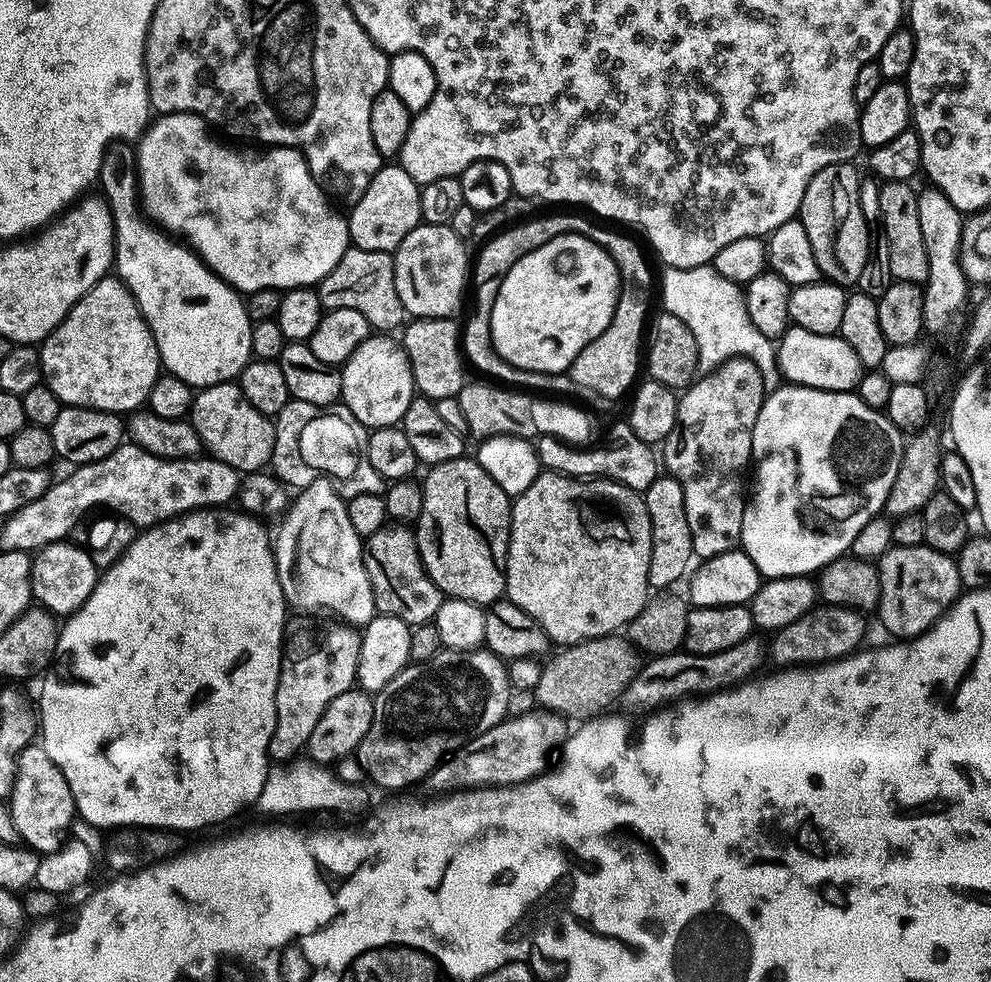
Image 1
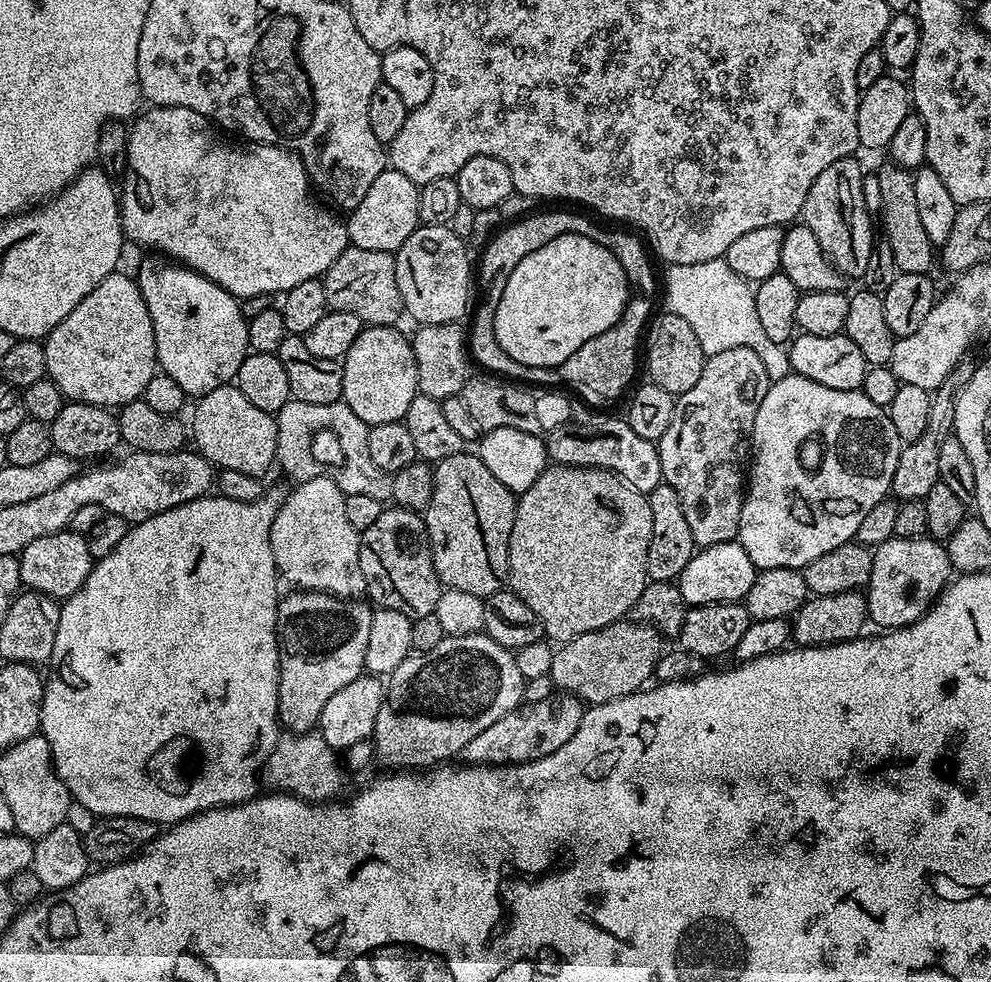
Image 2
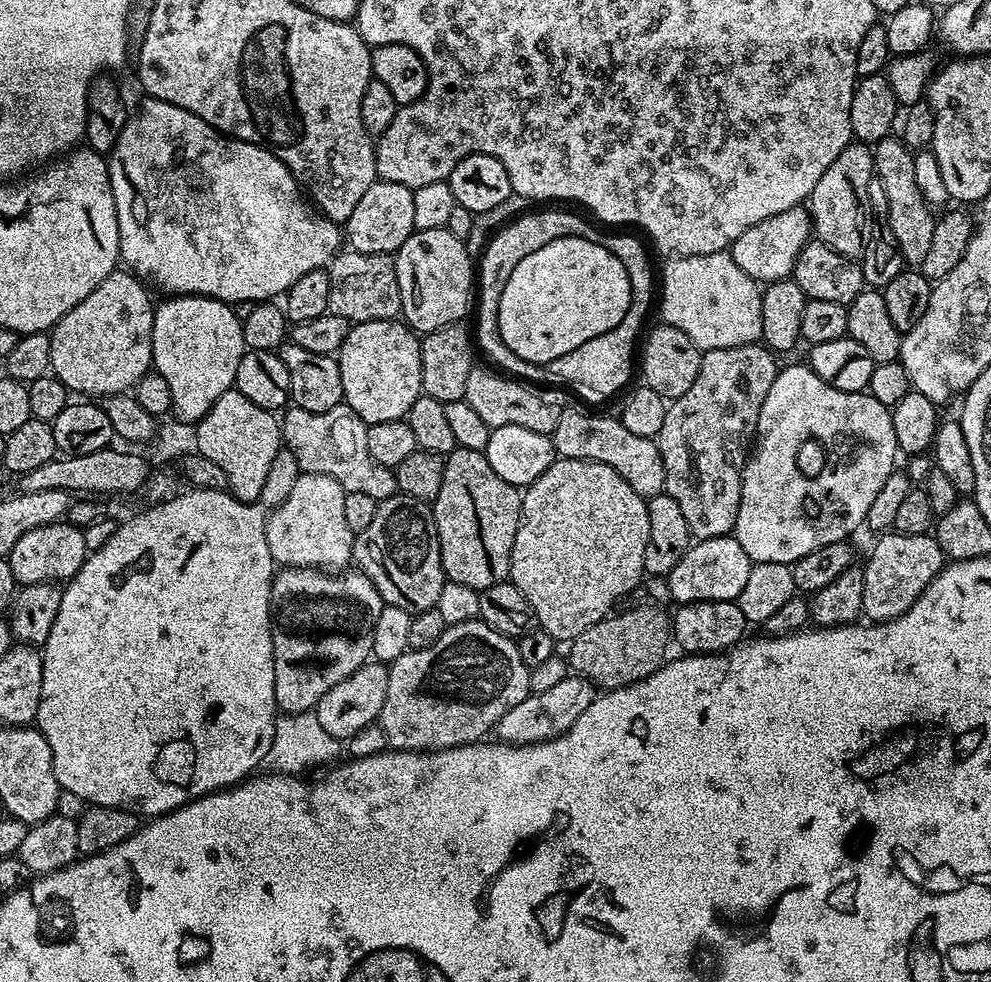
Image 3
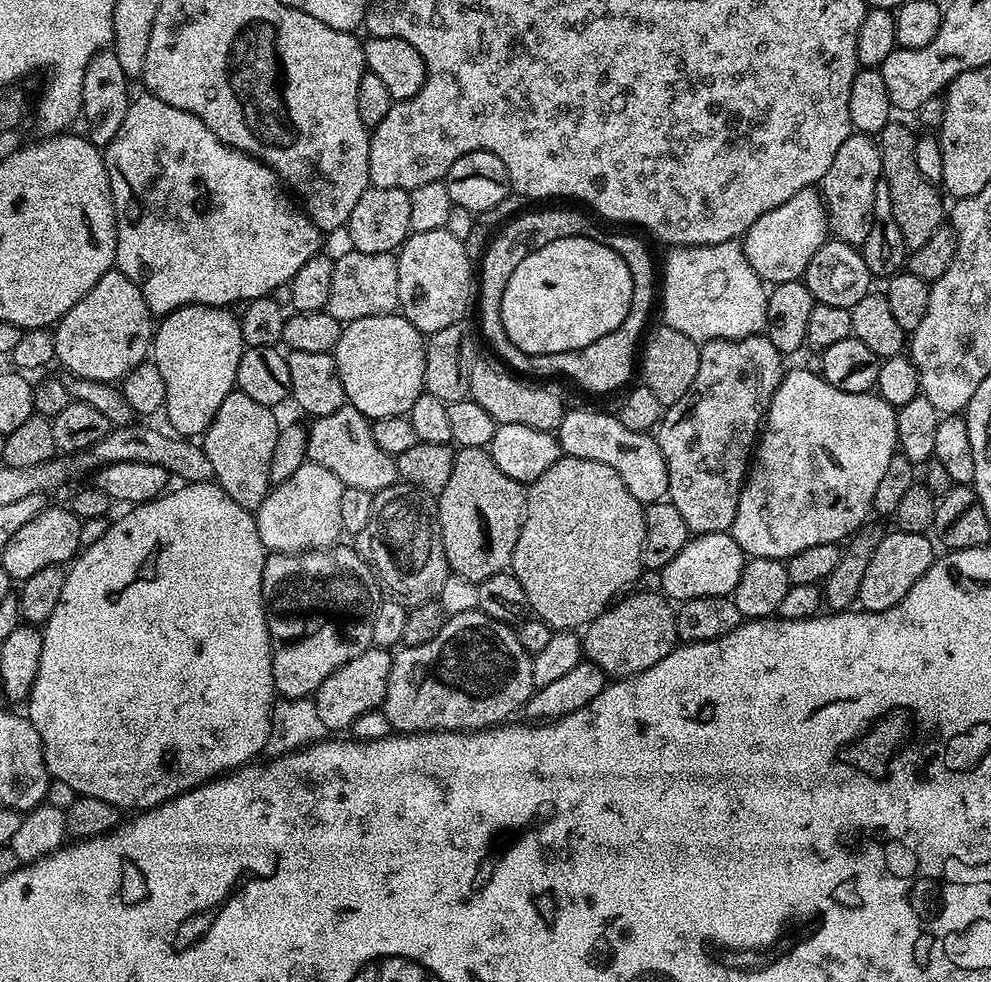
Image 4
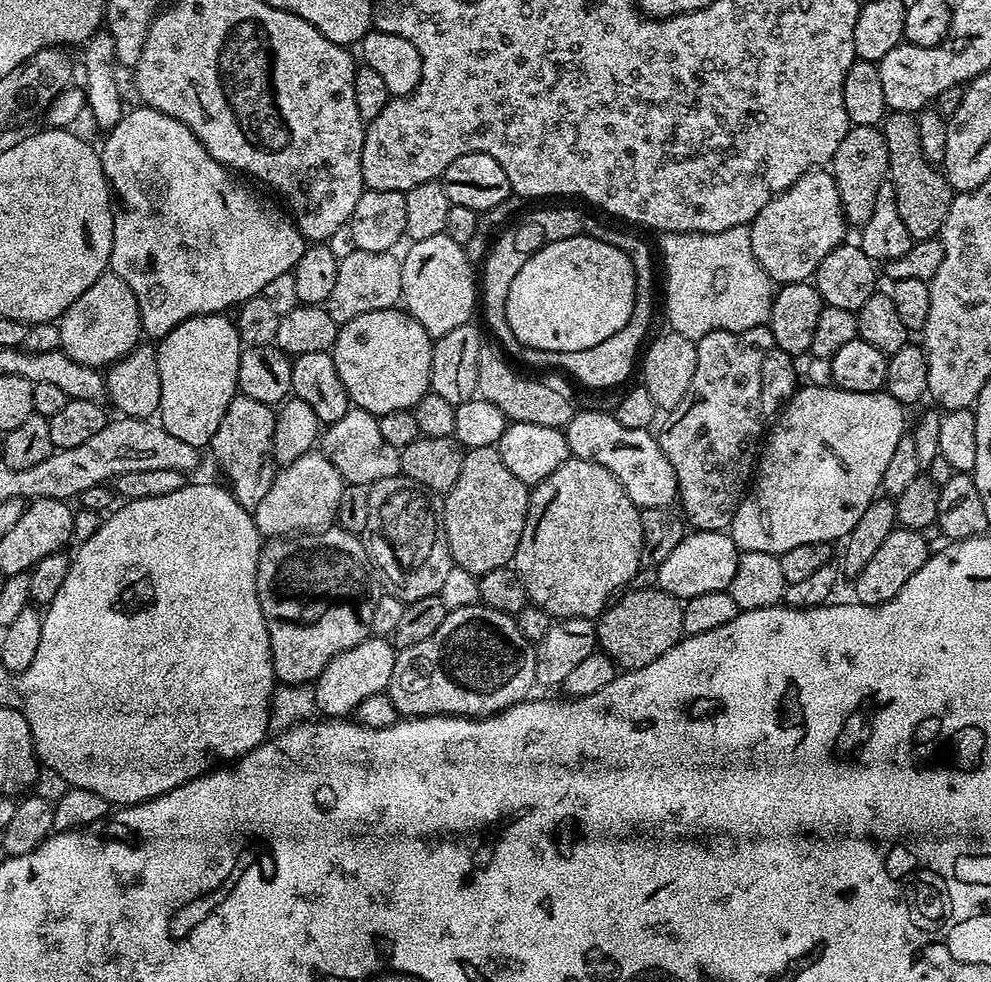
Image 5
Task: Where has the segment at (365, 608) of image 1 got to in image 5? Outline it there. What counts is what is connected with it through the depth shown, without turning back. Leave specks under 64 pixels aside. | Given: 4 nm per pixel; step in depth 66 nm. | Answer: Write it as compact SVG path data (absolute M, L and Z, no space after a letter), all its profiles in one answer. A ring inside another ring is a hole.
M323 451L302 454L277 471L266 498L262 498L254 510L256 529L264 538L288 538L293 534L318 532L329 527L336 519L338 498L342 498L345 483Z

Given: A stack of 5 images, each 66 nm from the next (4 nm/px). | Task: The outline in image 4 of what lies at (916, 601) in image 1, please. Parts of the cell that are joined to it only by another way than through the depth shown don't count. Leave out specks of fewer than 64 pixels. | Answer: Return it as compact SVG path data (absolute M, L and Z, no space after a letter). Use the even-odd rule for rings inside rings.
M892 530L892 533L881 535L877 549L871 555L871 561L867 564L866 574L863 575L858 597L858 604L863 611L881 612L890 610L906 594L910 594L910 586L930 570L934 559L932 552L933 541L922 532L902 532Z

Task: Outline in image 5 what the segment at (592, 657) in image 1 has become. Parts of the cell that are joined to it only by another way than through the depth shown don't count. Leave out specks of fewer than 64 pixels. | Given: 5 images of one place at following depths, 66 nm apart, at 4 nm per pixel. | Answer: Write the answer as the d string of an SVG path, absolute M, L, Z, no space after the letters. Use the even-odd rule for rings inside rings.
M658 586L646 590L629 589L615 599L595 621L597 645L616 661L621 669L640 669L654 662L656 658L660 658L683 637L682 608L683 603L676 596L662 591Z

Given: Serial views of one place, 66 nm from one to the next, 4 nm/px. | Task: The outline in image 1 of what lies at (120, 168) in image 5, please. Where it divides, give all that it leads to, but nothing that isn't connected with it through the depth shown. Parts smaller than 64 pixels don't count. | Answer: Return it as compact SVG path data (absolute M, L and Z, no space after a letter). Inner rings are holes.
M165 112L157 115L144 129L143 136L140 137L134 148L136 154L136 179L138 181L138 203L144 216L163 231L175 234L187 241L192 251L203 260L204 264L212 272L222 277L232 288L242 294L257 292L260 289L278 289L285 292L291 288L319 285L326 274L330 273L334 266L338 264L342 254L346 254L346 250L350 246L348 222L343 215L339 216L332 209L334 207L333 201L320 189L320 183L310 174L304 153L299 148L286 148L283 146L264 146L259 149L261 152L247 152L244 148L231 148L230 145L215 140L212 137L211 130L213 131L209 121L203 120L201 116L195 116L193 112Z

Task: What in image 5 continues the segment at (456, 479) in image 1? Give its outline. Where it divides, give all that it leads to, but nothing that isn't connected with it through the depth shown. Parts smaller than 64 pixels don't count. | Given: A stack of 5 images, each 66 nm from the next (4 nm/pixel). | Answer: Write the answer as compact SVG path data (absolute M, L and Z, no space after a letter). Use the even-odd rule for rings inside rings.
M478 446L464 453L458 482L443 497L446 542L457 568L477 578L490 570L507 568L516 559L518 542L526 526L529 485L517 478L502 462L496 446Z

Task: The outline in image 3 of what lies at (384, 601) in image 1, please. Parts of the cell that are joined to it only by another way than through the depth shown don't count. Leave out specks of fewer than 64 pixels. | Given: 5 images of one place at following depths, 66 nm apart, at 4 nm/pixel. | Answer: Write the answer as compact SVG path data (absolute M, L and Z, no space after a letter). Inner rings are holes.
M397 494L379 501L370 526L358 534L354 544L357 557L368 556L388 575L388 580L400 591L399 599L409 609L434 608L446 577L442 570L442 554L438 546L438 530L434 526L432 509L413 496Z

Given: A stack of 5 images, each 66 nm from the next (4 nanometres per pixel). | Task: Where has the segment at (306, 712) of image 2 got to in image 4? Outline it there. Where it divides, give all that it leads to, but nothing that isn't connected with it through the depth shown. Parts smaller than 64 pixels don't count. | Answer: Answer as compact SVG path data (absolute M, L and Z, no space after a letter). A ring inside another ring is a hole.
M313 548L311 552L274 552L264 561L262 570L262 598L264 599L264 610L268 613L268 637L272 639L272 677L274 678L274 689L283 699L297 700L303 696L311 697L350 658L358 658L367 648L373 647L372 635L374 634L374 614L378 610L382 599L380 593L381 585L378 583L377 573L371 563L359 551L352 548Z

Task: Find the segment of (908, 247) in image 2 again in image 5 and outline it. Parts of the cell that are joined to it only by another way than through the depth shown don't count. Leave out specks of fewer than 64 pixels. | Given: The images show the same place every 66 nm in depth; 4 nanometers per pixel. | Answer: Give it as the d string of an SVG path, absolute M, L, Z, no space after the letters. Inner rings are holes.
M889 111L882 121L882 131L888 151L888 175L890 183L896 187L894 198L898 202L898 218L902 218L902 226L910 230L913 241L937 239L954 193L943 171L926 162L926 154L922 154L916 116L911 112Z

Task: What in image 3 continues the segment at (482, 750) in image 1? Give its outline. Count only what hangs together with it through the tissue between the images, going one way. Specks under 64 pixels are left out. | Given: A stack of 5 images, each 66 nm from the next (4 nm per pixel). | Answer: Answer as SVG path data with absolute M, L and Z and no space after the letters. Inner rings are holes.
M579 674L564 676L562 682L558 682L551 690L532 692L522 702L518 702L518 706L506 710L506 714L502 714L502 718L496 723L495 739L501 744L541 744L543 740L552 740L555 736L568 732L570 726L574 726L574 722L578 722L578 717L586 714L586 706L590 706L590 702L594 702L597 695L596 685L591 680L587 680L585 676Z

